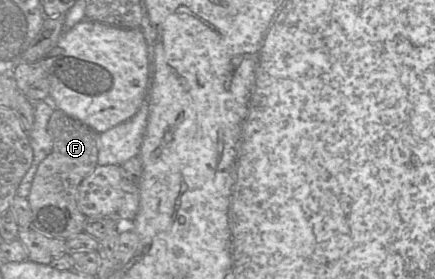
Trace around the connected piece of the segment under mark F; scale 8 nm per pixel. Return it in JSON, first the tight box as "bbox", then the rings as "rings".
{"bbox":[28,109,99,240],"rings":[[[57,109],[53,111],[48,121],[47,131],[52,138],[53,149],[39,164],[28,196],[32,210],[32,227],[46,236],[68,240],[85,230],[87,216],[78,208],[78,189],[81,182],[89,176],[98,165],[99,133]]]}

